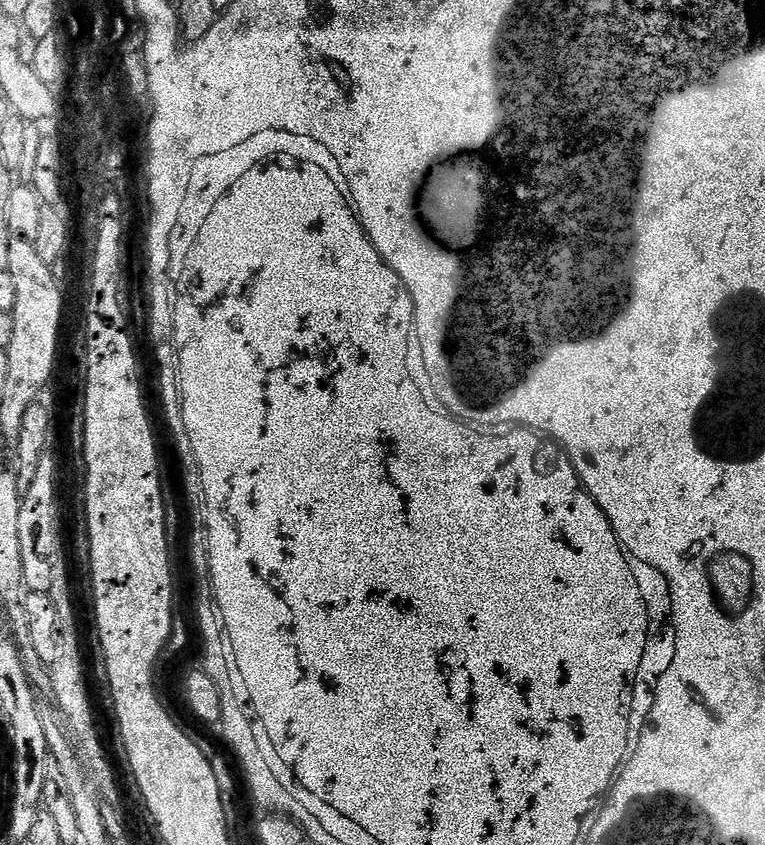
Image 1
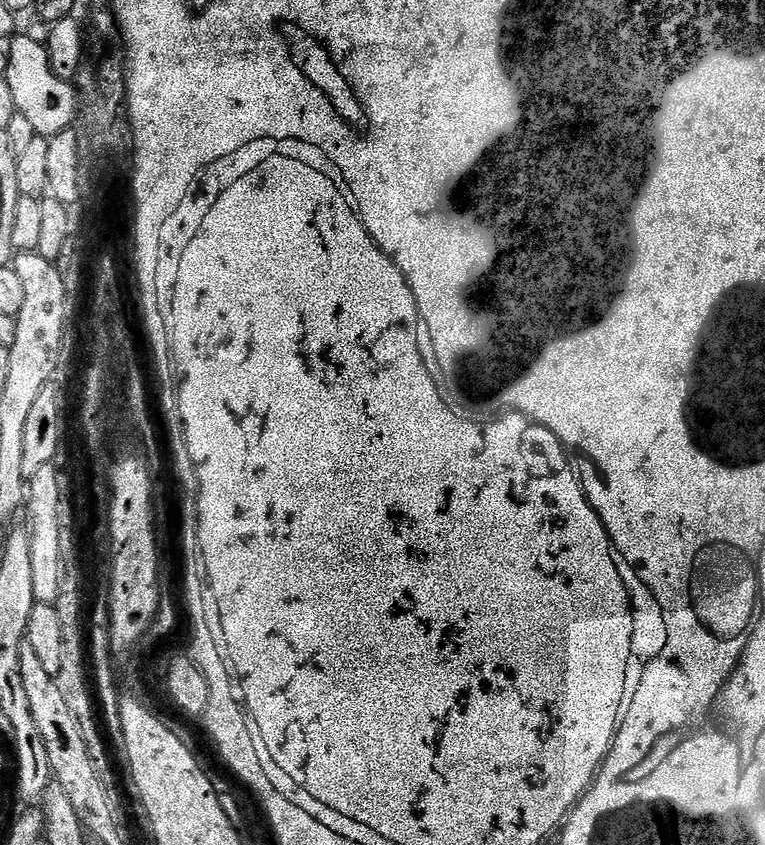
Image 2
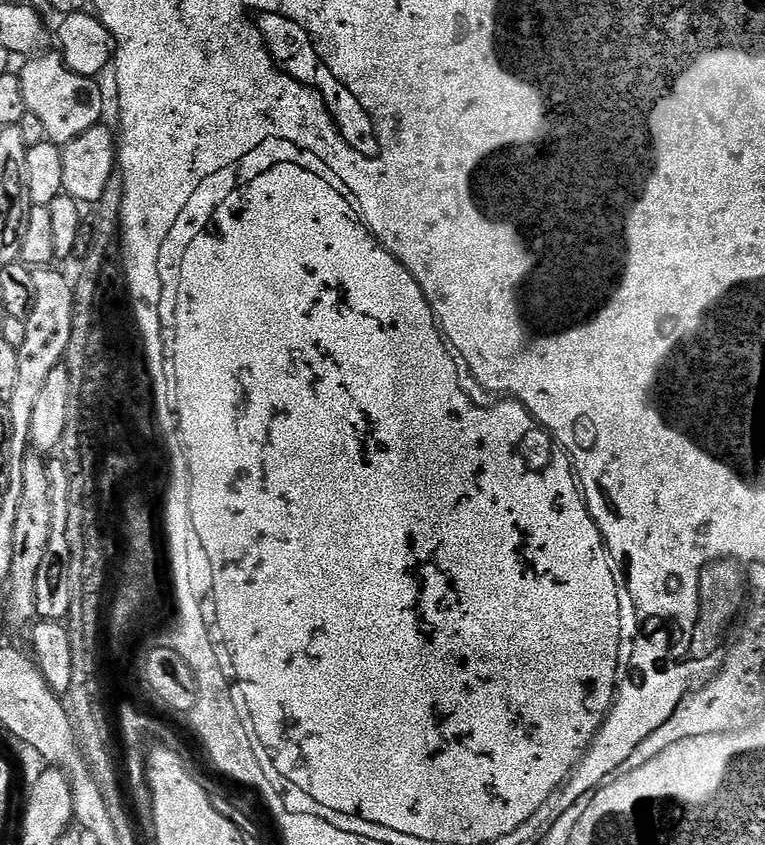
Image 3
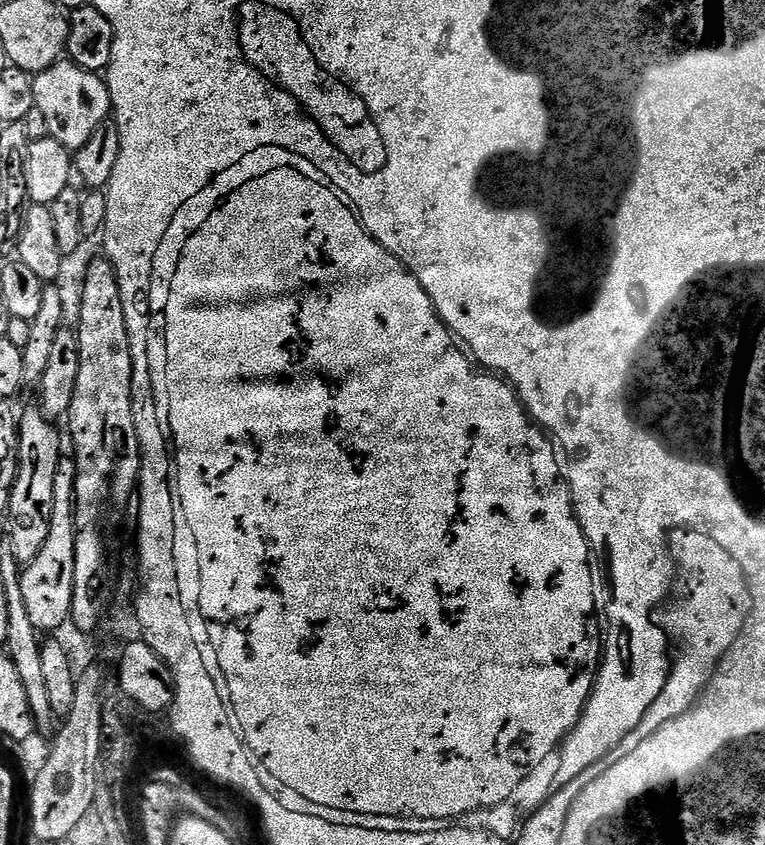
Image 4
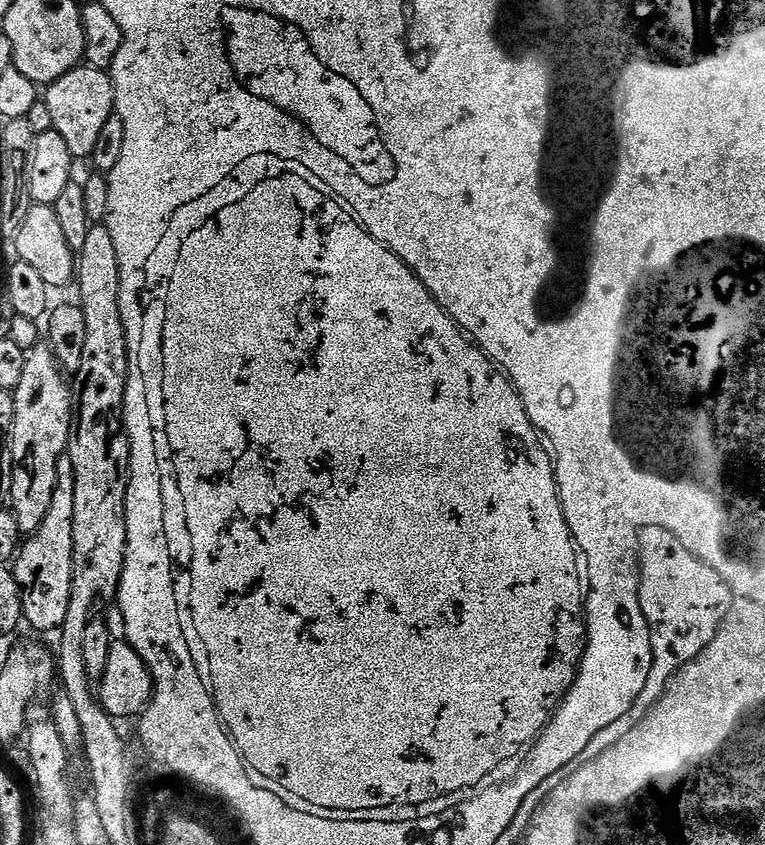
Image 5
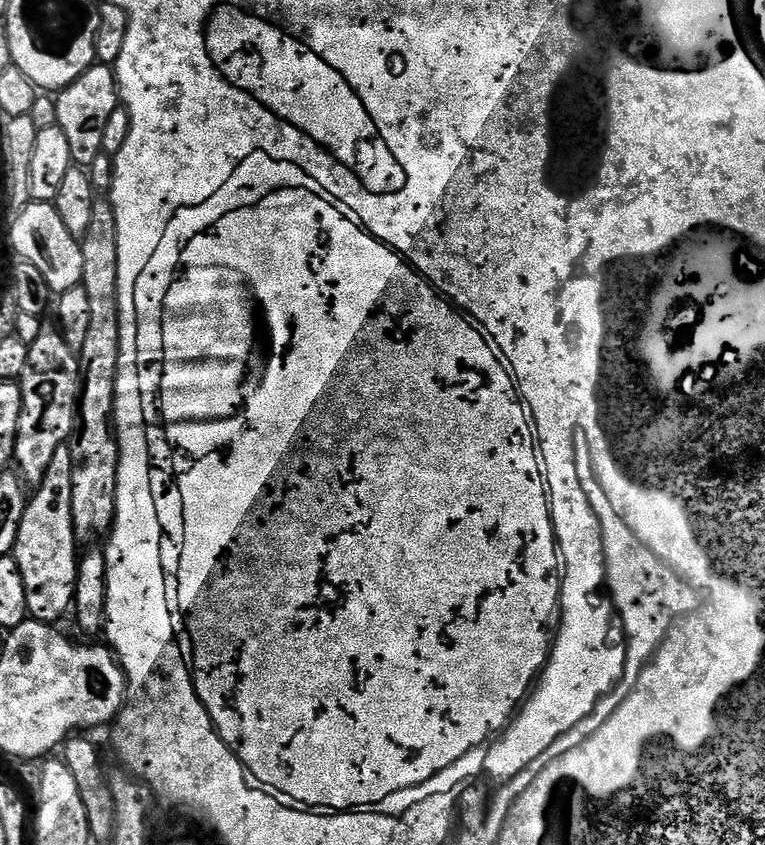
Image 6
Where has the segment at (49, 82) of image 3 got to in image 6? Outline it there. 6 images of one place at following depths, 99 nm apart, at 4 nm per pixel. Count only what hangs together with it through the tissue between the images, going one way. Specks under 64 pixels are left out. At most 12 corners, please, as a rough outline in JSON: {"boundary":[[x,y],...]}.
{"boundary":[[97,62],[55,101],[73,165],[104,151],[122,104],[115,71]]}

